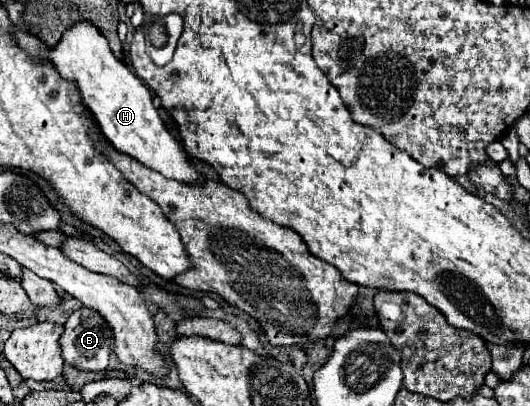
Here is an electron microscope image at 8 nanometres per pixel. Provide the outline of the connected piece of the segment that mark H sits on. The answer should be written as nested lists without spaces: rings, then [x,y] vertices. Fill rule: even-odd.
[[[92,21],[70,23],[58,45],[52,48],[50,58],[60,75],[78,85],[82,101],[96,117],[100,131],[120,153],[138,159],[142,165],[162,173],[164,177],[186,183],[200,181],[200,173],[188,163],[186,151],[168,133],[152,105],[152,91],[124,61],[114,57],[106,37],[102,37],[100,29]]]

